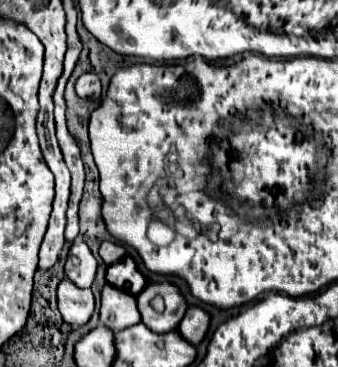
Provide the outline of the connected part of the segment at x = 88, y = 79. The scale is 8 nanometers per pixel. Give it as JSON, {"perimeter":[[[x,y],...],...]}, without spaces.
{"perimeter":[[[84,73],[84,75],[78,77],[78,81],[76,81],[78,97],[82,97],[82,99],[98,99],[100,91],[102,91],[100,79],[94,73]]]}

